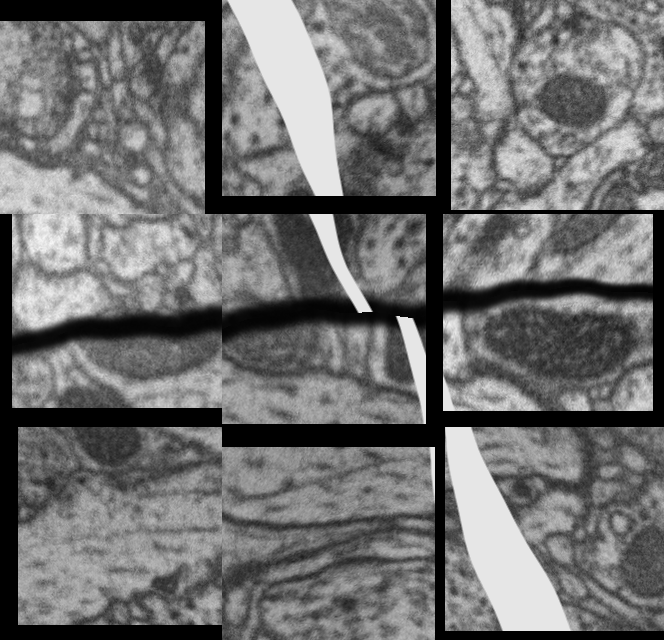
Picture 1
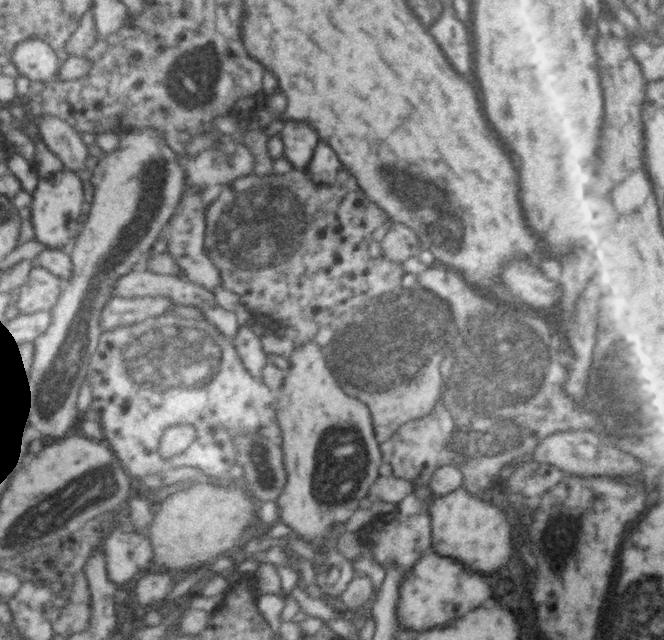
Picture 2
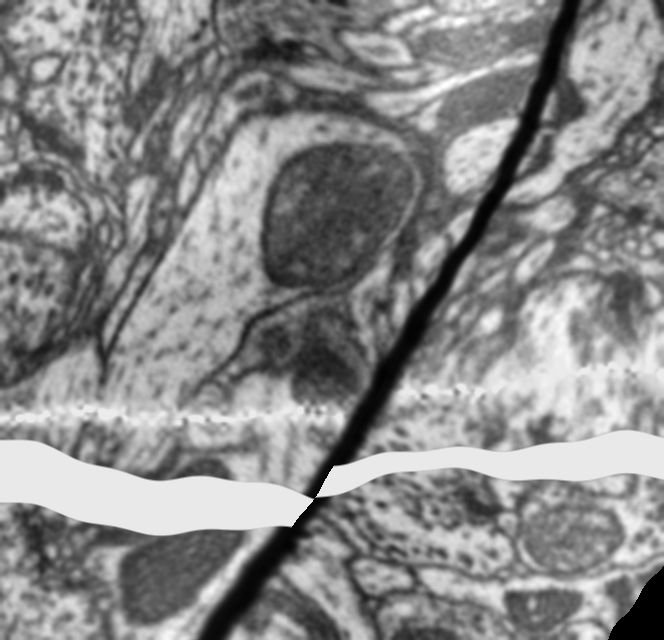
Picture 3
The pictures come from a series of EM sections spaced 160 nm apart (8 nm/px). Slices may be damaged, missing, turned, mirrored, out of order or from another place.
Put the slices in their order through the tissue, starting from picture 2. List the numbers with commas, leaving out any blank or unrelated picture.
2, 1, 3

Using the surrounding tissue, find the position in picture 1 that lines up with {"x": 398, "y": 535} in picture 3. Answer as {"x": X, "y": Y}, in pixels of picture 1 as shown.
{"x": 473, "y": 171}

